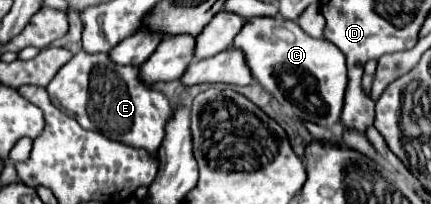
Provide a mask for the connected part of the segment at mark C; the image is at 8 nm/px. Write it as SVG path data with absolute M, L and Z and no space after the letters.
M250 17L240 33L234 37L232 49L242 51L244 61L268 93L272 93L282 107L296 117L316 121L320 127L332 127L342 113L344 91L348 83L344 53L326 39L314 39L302 31L296 21L282 17Z

